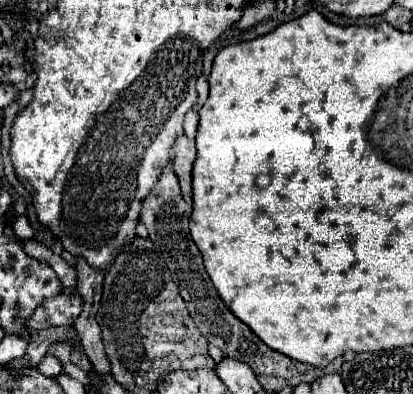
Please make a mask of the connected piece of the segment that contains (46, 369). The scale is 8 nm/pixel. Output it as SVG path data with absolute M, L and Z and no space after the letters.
M48 353L48 355L44 355L44 359L40 361L38 369L40 369L42 375L46 375L46 377L54 377L56 373L62 371L62 365L60 365L60 361L58 361L54 355Z

